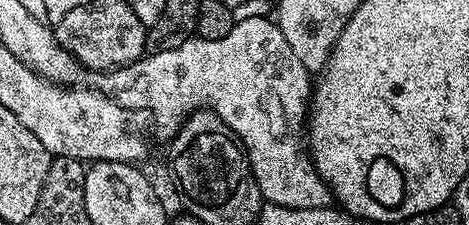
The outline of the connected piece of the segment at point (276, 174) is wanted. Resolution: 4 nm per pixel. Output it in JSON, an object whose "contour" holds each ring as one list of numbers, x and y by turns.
{"contour":[[246,16,239,19,224,34,224,38,199,40,191,38,176,50,164,50,143,55,142,59,125,64,105,74,93,77,93,87,111,96,120,107,154,115,154,132,163,142,173,140,183,122,200,108,214,112,242,140,246,157,252,166,256,186,260,186,263,201,285,208,329,208,332,204,330,187,314,169,314,161,304,147,304,129,308,124,308,105,312,99,312,76,304,62,292,54,292,46,284,39,273,19]]}

